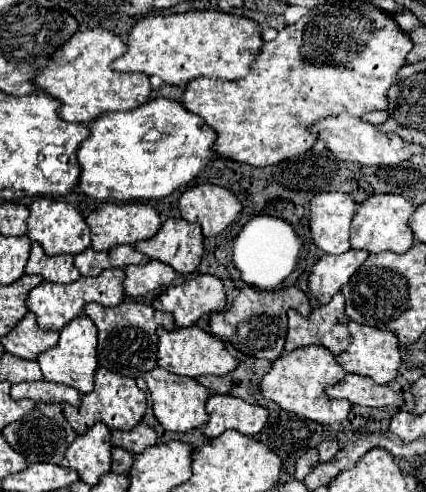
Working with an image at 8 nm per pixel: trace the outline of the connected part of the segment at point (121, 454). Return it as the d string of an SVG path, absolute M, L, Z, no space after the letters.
M122 447L112 449L112 471L114 473L128 473L134 463L134 455Z

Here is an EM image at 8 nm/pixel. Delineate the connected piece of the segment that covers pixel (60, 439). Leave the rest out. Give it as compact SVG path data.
M38 403L36 409L32 413L28 413L24 419L4 427L2 435L18 453L22 453L26 457L28 463L38 463L38 461L60 463L64 459L66 449L70 447L70 443L76 437L74 429L68 425L68 421L62 413L62 405L58 405L58 403Z

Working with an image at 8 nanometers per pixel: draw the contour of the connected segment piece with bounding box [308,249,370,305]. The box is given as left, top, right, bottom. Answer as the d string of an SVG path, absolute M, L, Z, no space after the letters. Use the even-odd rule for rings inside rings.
M350 249L342 255L322 255L308 277L310 297L314 297L318 305L330 303L332 295L340 293L340 287L344 287L350 281L354 271L362 267L368 255L370 255L368 251L356 249Z

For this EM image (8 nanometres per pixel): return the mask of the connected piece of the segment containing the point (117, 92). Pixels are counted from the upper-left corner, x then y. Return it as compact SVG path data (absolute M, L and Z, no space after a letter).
M88 29L88 31L78 31L76 35L70 37L70 43L66 43L58 53L54 53L52 61L44 71L38 73L36 83L42 91L50 93L52 97L60 99L64 105L60 109L60 117L64 121L74 121L74 123L92 123L98 119L102 113L108 111L130 111L140 107L142 103L148 101L148 95L152 91L148 75L138 75L138 73L118 73L110 65L114 59L122 57L126 53L126 43L112 31L106 29Z

